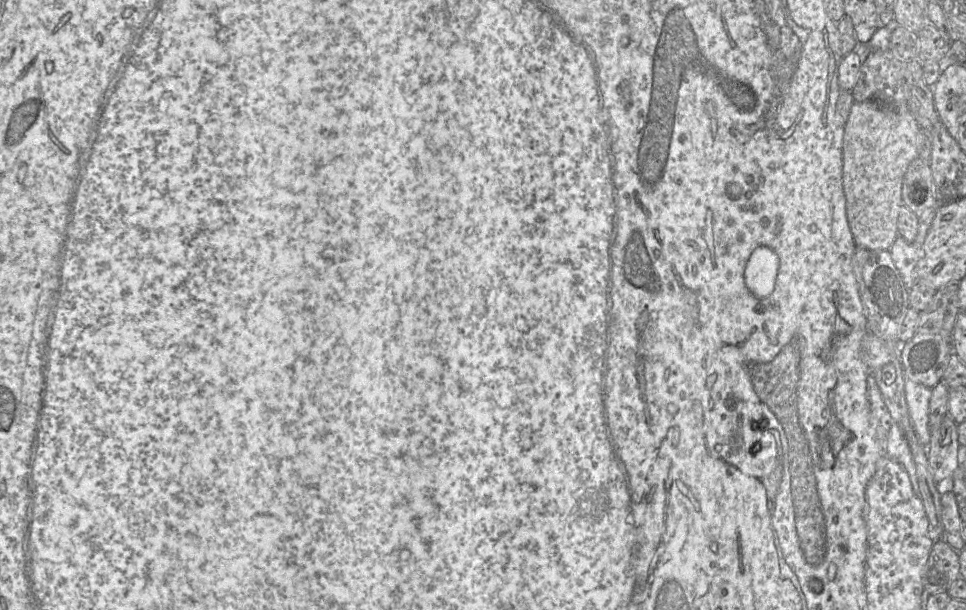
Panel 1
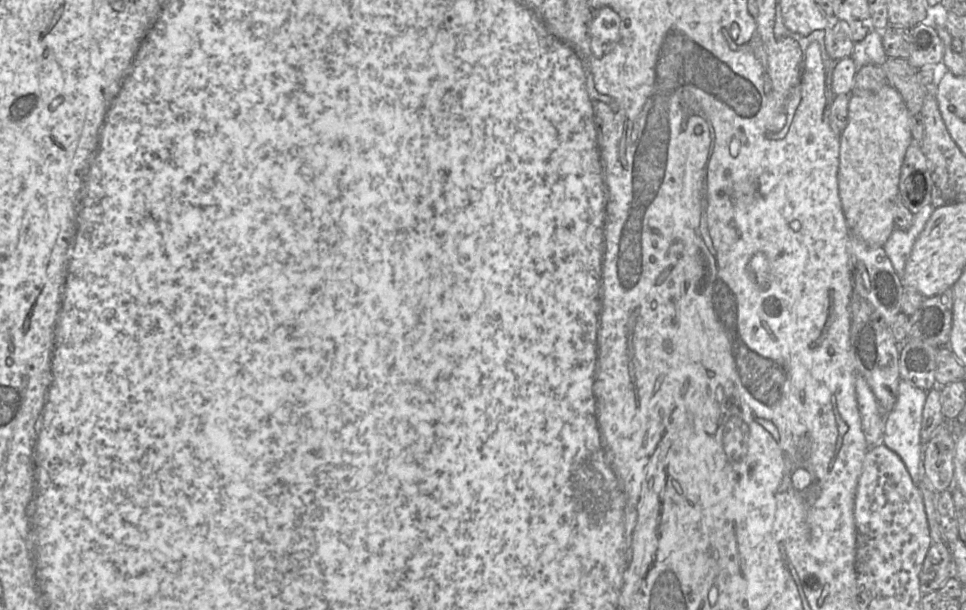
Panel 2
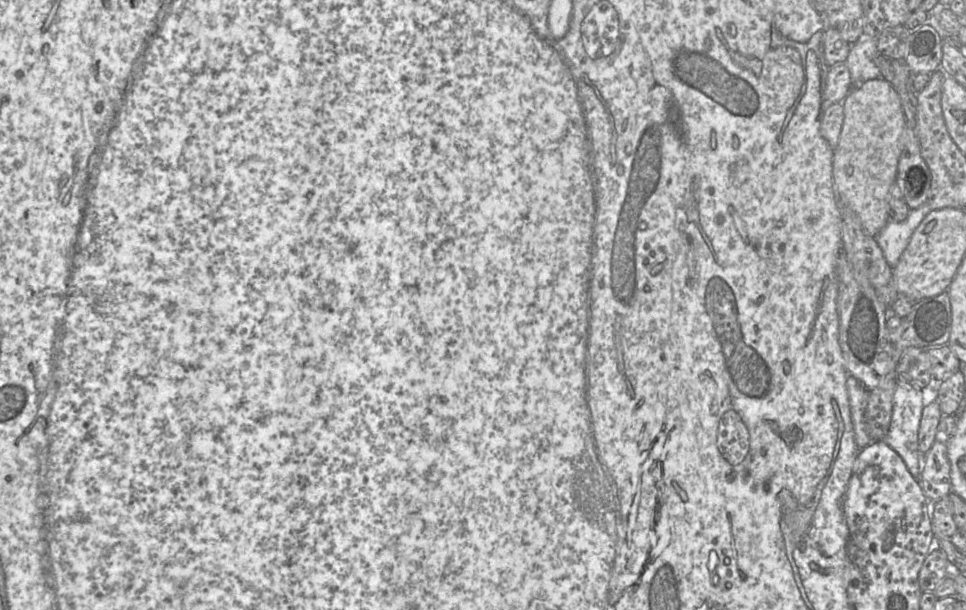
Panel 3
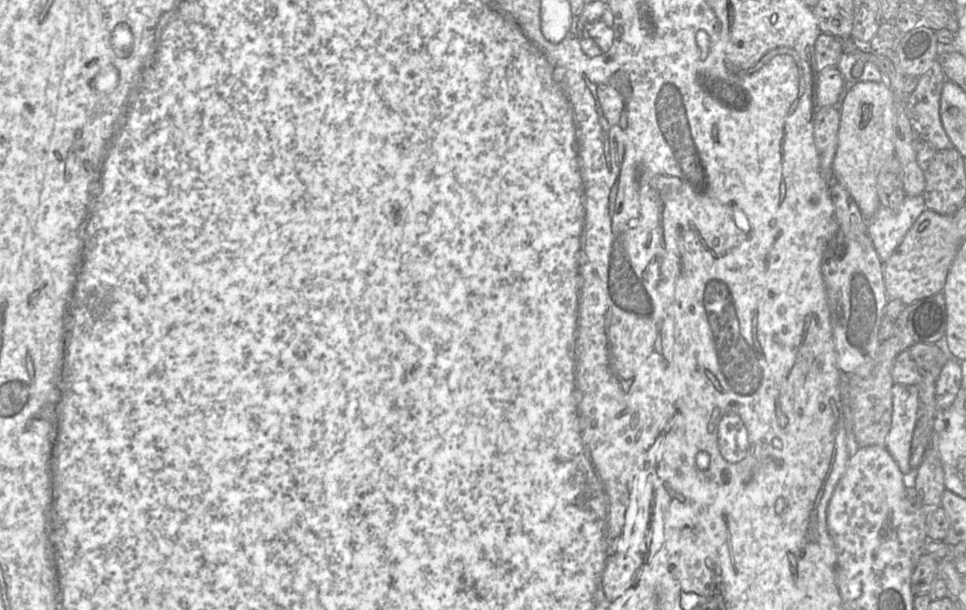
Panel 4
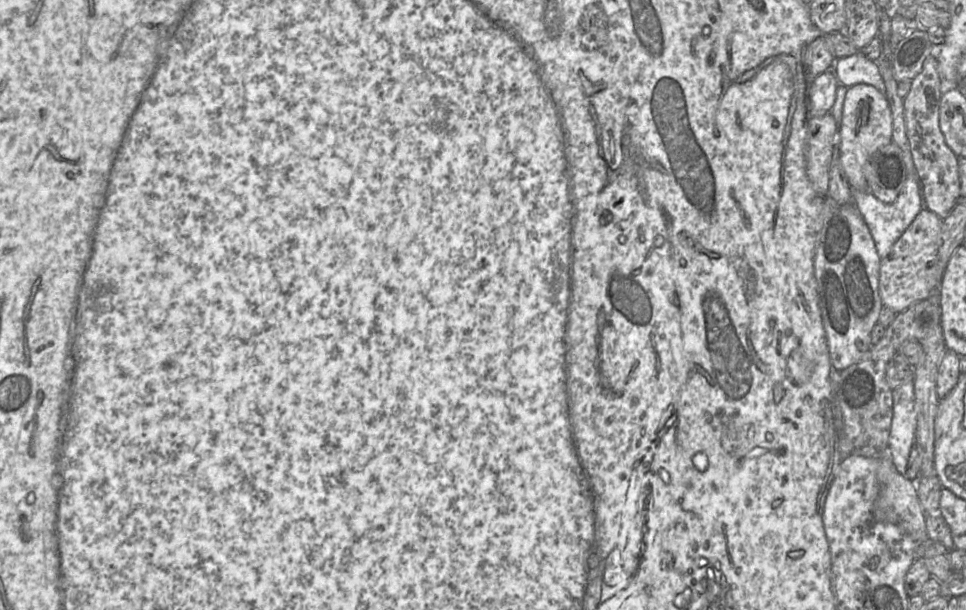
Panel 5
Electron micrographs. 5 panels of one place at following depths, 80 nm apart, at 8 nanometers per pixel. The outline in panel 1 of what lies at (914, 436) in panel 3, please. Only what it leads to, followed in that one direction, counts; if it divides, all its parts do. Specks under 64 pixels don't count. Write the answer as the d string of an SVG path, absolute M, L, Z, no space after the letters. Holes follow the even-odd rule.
M907 376L904 383L905 398L909 415L921 443L928 446L931 430L928 425L929 402L931 388L919 384ZM893 423L889 429L885 449L886 454L891 459L897 461L906 470L915 494L921 498L917 470L910 447L907 439L896 423Z

